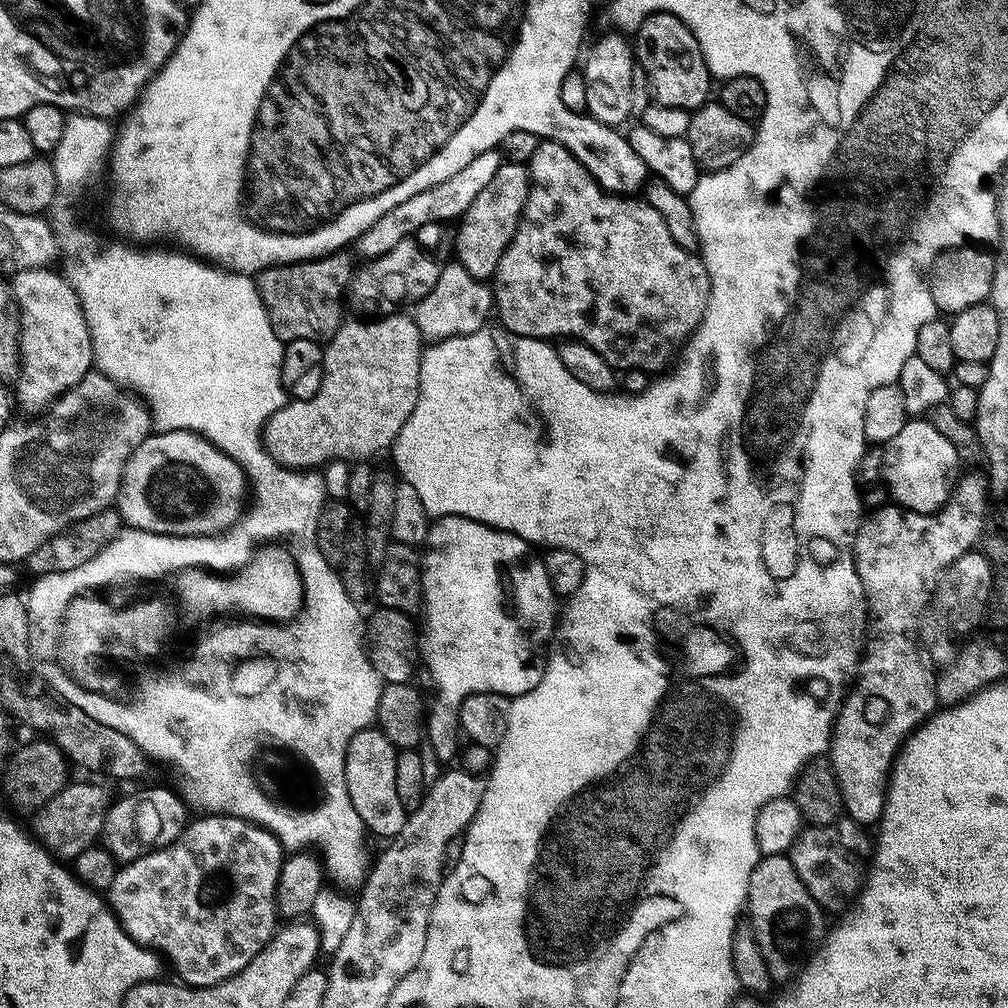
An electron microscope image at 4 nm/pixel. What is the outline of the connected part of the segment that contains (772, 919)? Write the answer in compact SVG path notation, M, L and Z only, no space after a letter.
M761 855L748 879L746 920L758 942L758 950L762 950L762 958L766 958L773 981L791 981L807 964L826 931L823 915L820 903L806 890L787 855Z

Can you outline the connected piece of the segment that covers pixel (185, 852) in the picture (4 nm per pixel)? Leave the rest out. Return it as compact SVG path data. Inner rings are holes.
M204 814L201 817L201 820L193 819L185 827L184 833L173 844L167 844L164 848L154 848L136 860L127 861L117 871L114 882L108 887L106 899L112 913L116 916L116 921L122 925L124 932L128 935L128 939L138 942L143 948L151 948L153 952L163 957L167 963L169 960L172 963L173 970L180 975L177 977L183 983L190 984L194 988L209 988L212 984L220 984L222 981L230 979L234 974L241 972L272 939L272 934L278 927L276 886L280 867L286 858L286 852L285 849L280 847L278 838L274 833L268 832L257 824L251 824L249 820L219 814Z

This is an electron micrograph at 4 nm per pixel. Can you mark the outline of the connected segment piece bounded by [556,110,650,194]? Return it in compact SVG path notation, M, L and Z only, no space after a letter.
M574 110L572 122L564 122L560 126L560 136L556 141L567 146L578 160L588 167L592 176L609 191L618 194L639 193L636 191L639 190L640 183L650 176L646 162L631 149L627 135L623 131L620 133L613 125L603 124L583 111Z

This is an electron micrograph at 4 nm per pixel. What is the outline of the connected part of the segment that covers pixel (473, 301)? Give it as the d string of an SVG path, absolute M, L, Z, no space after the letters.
M459 262L445 263L440 269L438 282L422 299L415 301L414 319L425 341L449 340L452 336L465 336L485 327L488 311L494 308L494 292L483 279Z

